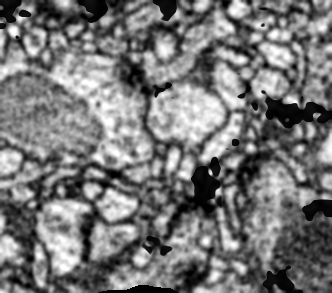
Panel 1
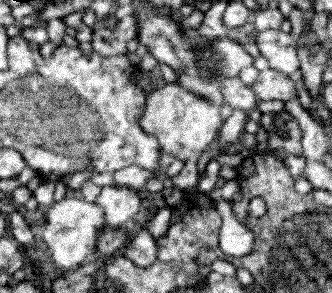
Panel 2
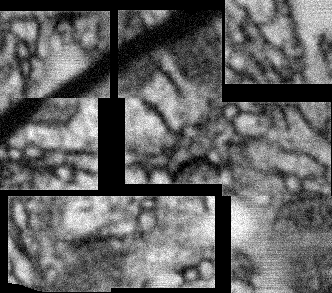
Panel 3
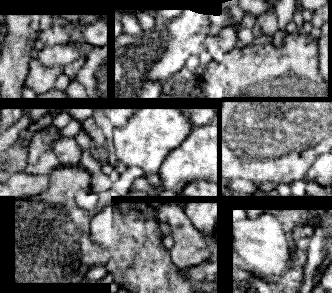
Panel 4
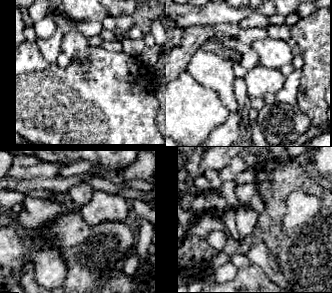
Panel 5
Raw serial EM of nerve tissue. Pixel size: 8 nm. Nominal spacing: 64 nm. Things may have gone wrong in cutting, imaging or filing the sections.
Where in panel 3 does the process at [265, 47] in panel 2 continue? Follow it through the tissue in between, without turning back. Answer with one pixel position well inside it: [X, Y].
[279, 36]

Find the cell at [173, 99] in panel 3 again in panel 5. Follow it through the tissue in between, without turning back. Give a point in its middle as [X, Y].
[184, 108]

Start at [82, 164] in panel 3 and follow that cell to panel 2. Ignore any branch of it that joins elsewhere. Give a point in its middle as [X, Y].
[134, 178]

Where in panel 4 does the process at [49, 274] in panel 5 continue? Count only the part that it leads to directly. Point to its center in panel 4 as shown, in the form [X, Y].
[262, 244]

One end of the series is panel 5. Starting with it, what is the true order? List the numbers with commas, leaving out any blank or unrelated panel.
5, 1, 2, 4, 3

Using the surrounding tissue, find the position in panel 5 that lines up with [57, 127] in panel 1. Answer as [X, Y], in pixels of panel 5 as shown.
[72, 124]

